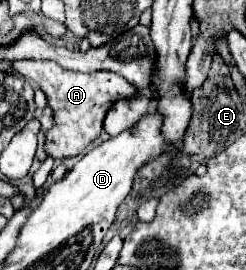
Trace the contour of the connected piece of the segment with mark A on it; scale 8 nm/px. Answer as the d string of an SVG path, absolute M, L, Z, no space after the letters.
M17 61L17 73L31 77L39 83L47 97L47 105L55 113L53 127L45 133L45 153L53 159L67 159L79 155L91 141L95 141L103 131L103 119L113 103L119 99L131 99L139 95L127 79L111 71L79 73L57 65L55 61Z

